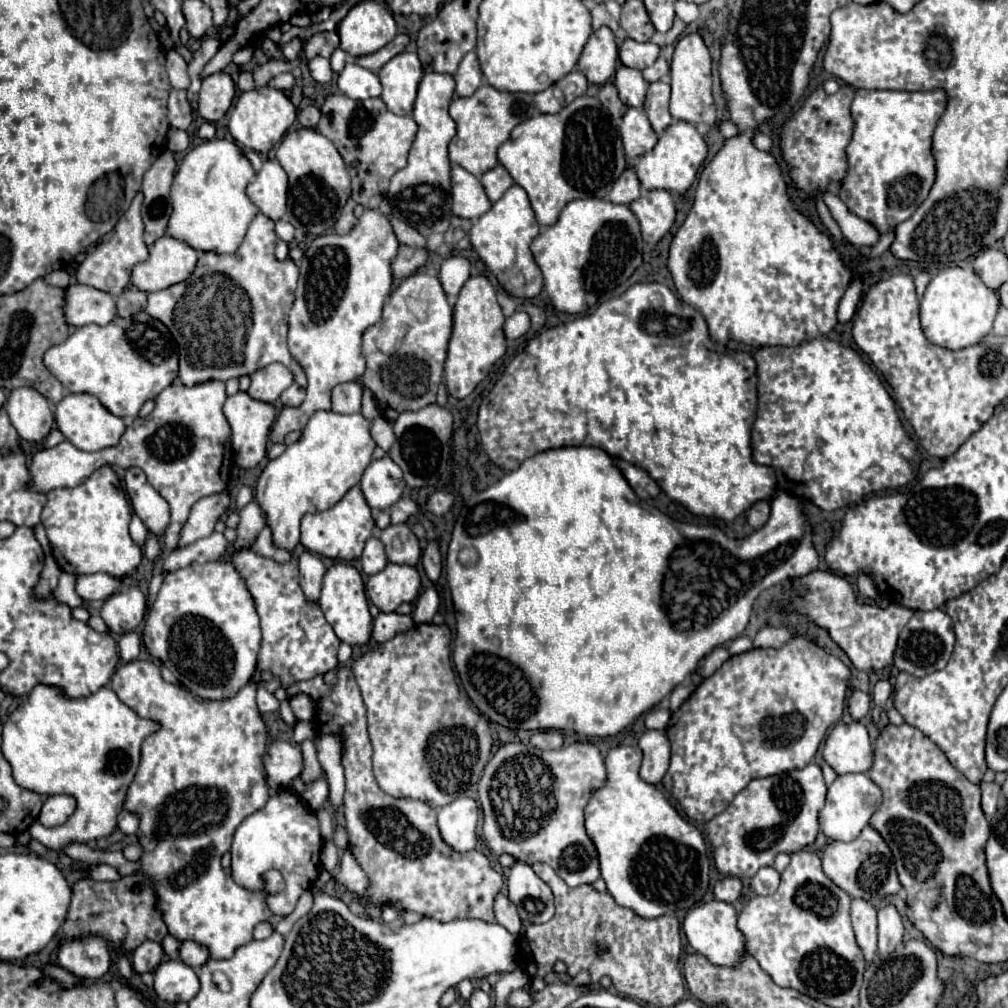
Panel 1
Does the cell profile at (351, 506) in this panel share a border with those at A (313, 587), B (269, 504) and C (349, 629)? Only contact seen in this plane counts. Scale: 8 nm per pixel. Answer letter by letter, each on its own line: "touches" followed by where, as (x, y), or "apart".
A: touches (313, 552)
B: touches (322, 511)
C: touches (344, 560)

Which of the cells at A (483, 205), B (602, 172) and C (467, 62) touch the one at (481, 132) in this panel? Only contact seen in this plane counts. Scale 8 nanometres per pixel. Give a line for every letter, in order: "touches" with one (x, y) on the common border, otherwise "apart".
A: touches (466, 169)
B: touches (510, 133)
C: touches (471, 94)

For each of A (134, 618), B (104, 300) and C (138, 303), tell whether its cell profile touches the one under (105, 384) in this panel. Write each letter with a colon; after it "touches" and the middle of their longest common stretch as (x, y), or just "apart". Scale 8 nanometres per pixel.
A: apart
B: touches (94, 323)
C: touches (130, 316)

